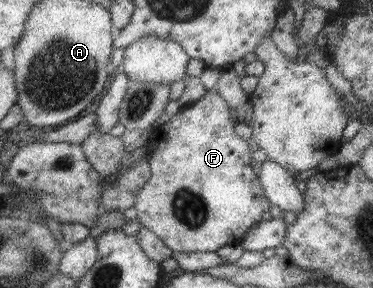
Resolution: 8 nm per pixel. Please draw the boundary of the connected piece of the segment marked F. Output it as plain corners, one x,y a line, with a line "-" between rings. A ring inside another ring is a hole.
207,92
196,103
178,110
169,121
154,126
150,132
146,142
150,178
135,194
133,206
136,221
162,240
172,253
215,252
220,246
240,244
243,235
267,211
269,201
250,167
253,146
236,134
235,123
224,100
216,92

